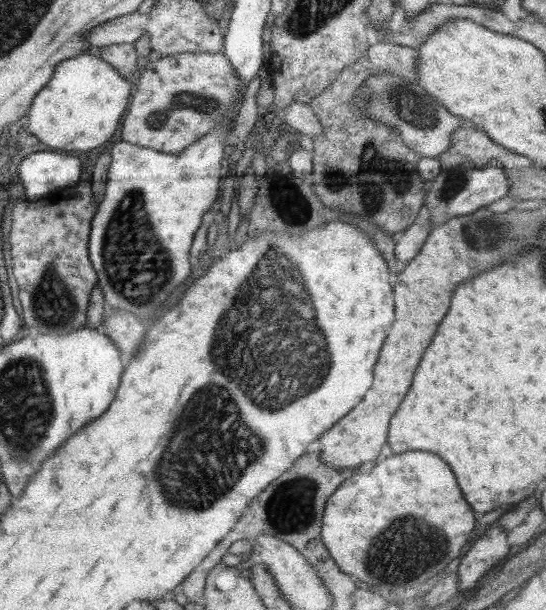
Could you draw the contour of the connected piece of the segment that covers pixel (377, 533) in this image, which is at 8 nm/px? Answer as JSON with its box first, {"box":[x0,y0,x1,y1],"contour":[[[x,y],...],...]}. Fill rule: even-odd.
{"box":[322,450,477,591],"contour":[[[415,450],[392,453],[385,460],[377,461],[369,473],[356,471],[353,477],[345,479],[339,489],[329,496],[322,519],[323,545],[339,569],[347,575],[355,575],[365,583],[385,587],[389,591],[397,589],[399,585],[419,588],[459,556],[463,545],[468,543],[469,534],[476,527],[473,517],[477,515],[471,511],[471,506],[467,505],[461,493],[449,465],[435,453]]]}

